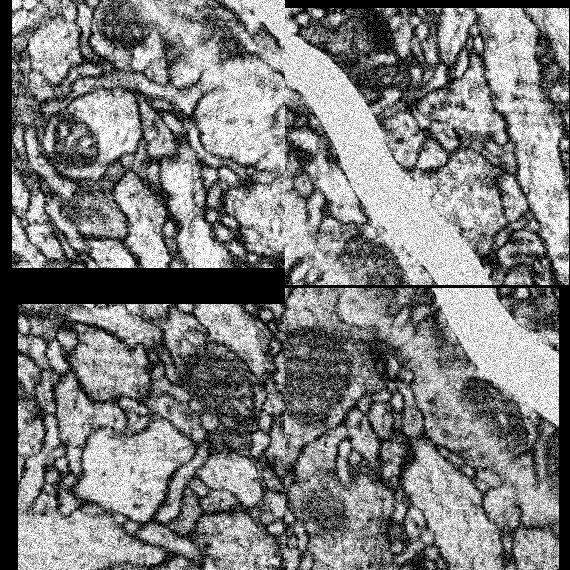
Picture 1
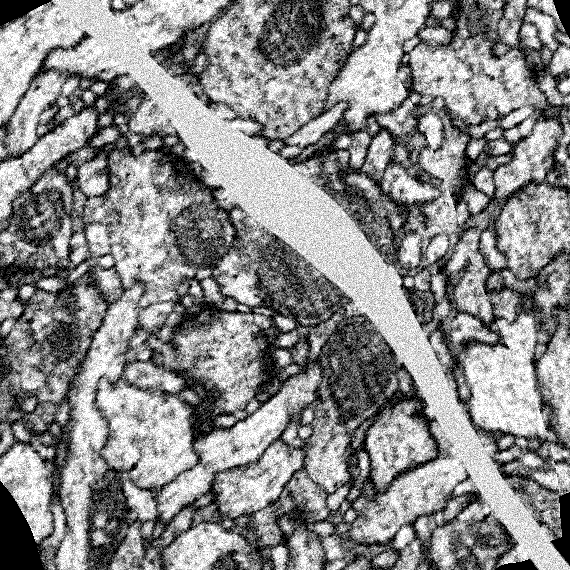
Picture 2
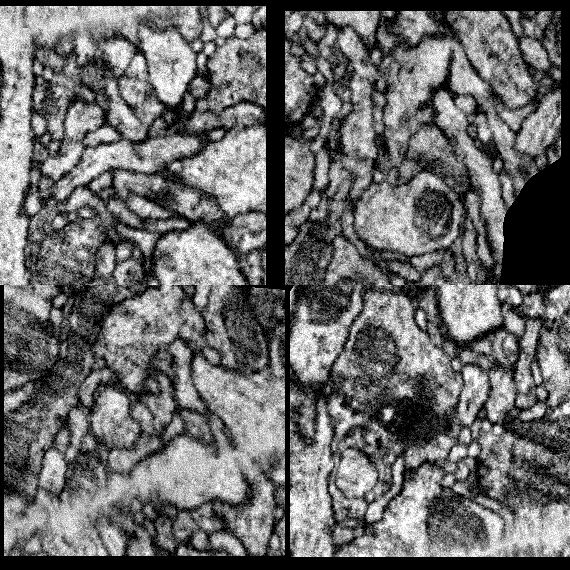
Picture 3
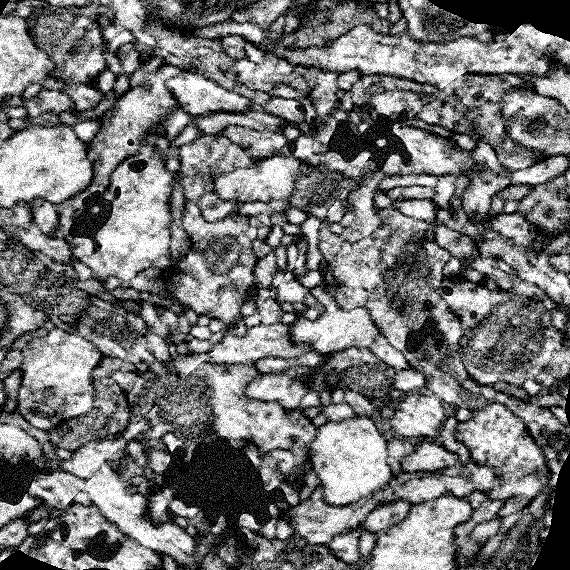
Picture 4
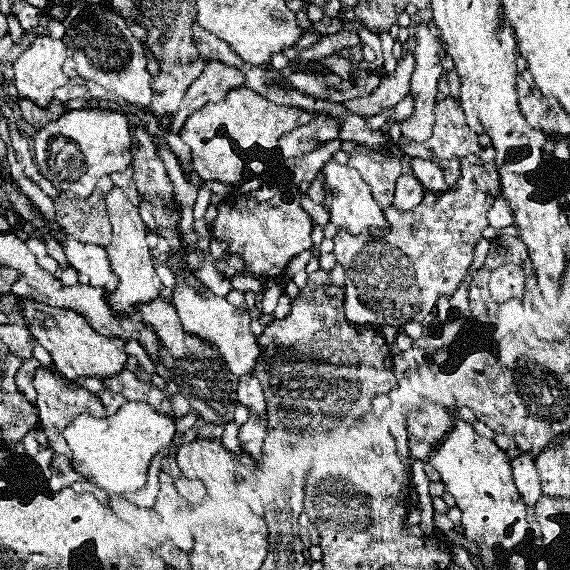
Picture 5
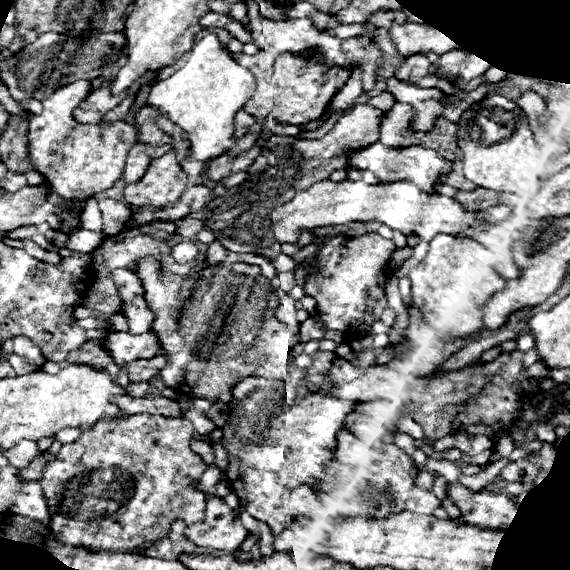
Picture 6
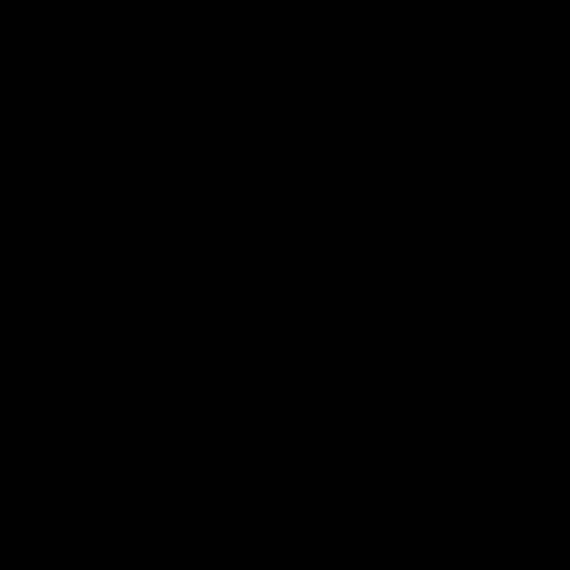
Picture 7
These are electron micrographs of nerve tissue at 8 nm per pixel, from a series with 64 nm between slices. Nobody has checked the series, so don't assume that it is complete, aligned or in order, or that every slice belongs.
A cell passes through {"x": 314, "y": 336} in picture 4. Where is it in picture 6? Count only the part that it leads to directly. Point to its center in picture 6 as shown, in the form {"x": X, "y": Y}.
{"x": 405, "y": 209}

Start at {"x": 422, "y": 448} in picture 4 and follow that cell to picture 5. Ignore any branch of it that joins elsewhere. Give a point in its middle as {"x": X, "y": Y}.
{"x": 169, "y": 500}

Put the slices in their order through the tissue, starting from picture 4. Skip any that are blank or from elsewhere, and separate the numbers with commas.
4, 3, 5, 1, 6, 2

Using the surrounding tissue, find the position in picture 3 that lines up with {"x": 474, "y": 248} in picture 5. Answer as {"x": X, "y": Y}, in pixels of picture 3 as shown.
{"x": 376, "y": 519}

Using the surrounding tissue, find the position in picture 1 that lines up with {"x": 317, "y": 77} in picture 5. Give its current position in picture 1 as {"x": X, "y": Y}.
{"x": 337, "y": 48}

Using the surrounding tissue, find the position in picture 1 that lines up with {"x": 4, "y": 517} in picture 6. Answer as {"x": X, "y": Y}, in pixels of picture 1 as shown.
{"x": 548, "y": 482}

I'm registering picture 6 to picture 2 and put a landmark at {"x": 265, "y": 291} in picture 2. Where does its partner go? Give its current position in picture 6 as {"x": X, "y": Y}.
{"x": 272, "y": 328}

